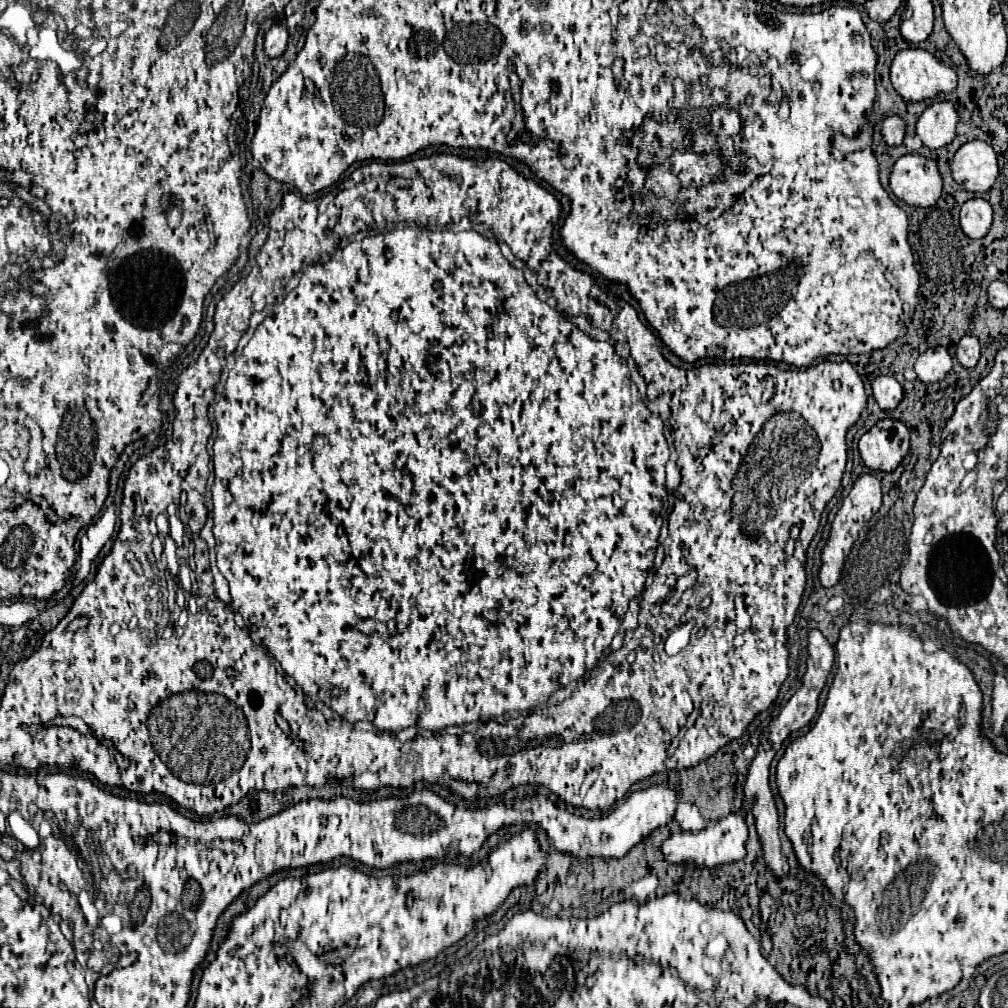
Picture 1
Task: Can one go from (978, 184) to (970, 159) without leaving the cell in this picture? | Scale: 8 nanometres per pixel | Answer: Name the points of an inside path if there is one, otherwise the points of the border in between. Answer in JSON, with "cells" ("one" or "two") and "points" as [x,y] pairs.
{"cells":"one","points":[[968,171]]}

